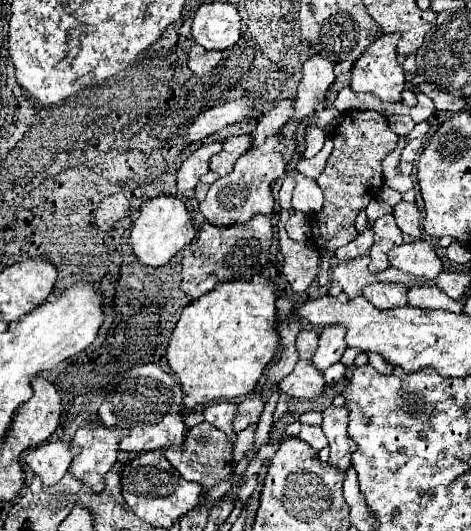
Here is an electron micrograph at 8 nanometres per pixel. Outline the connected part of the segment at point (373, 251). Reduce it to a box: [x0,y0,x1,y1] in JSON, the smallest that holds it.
[369,214,401,272]

